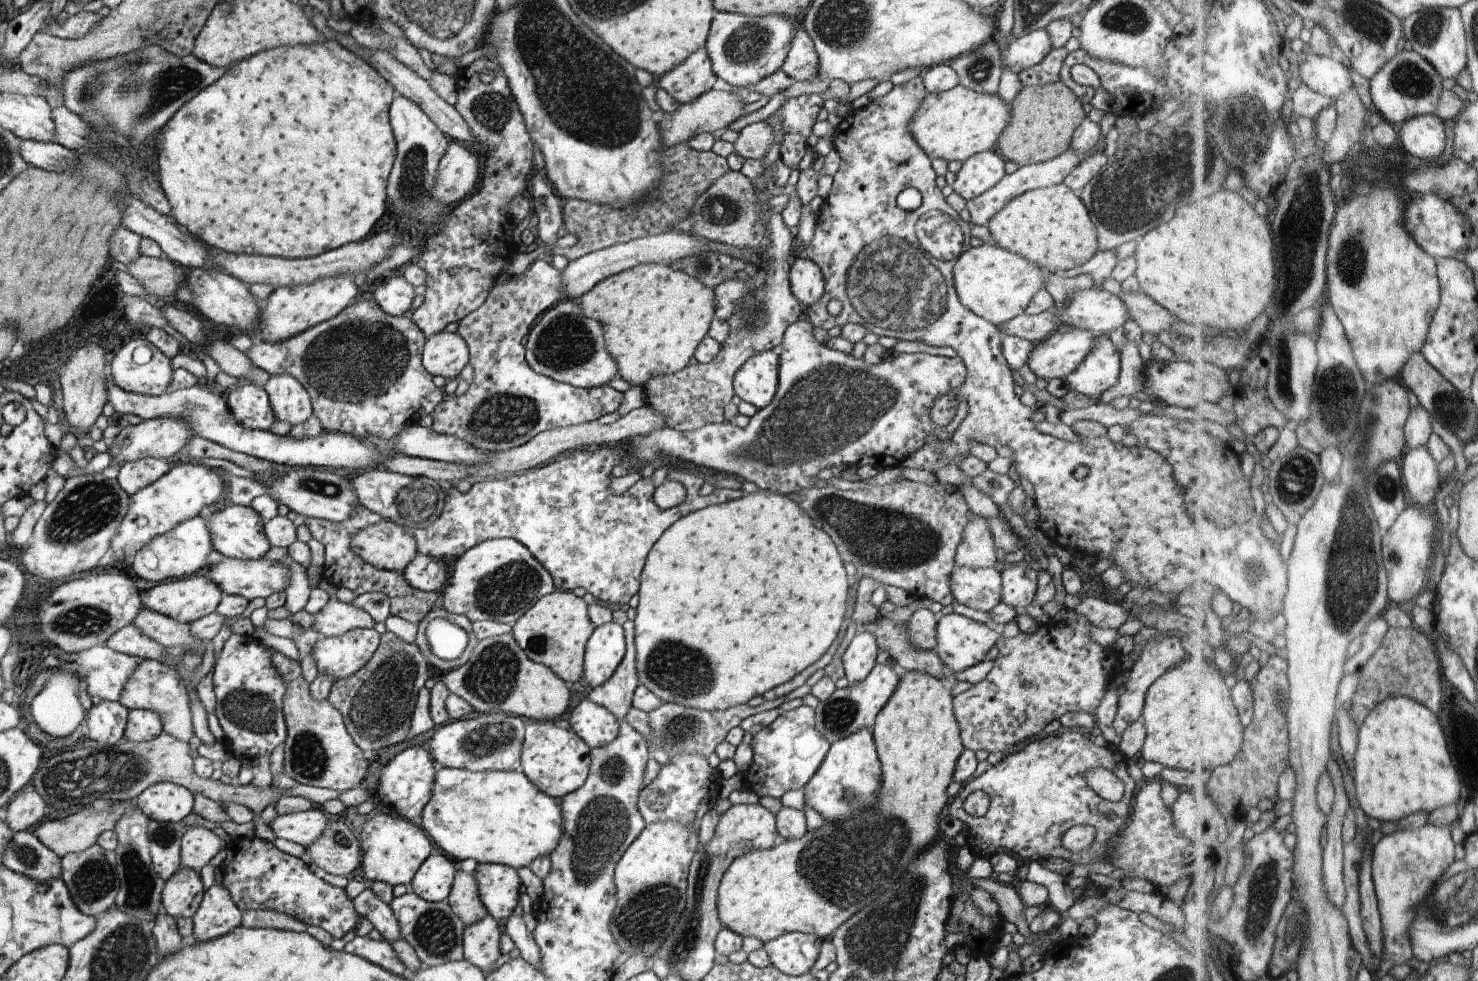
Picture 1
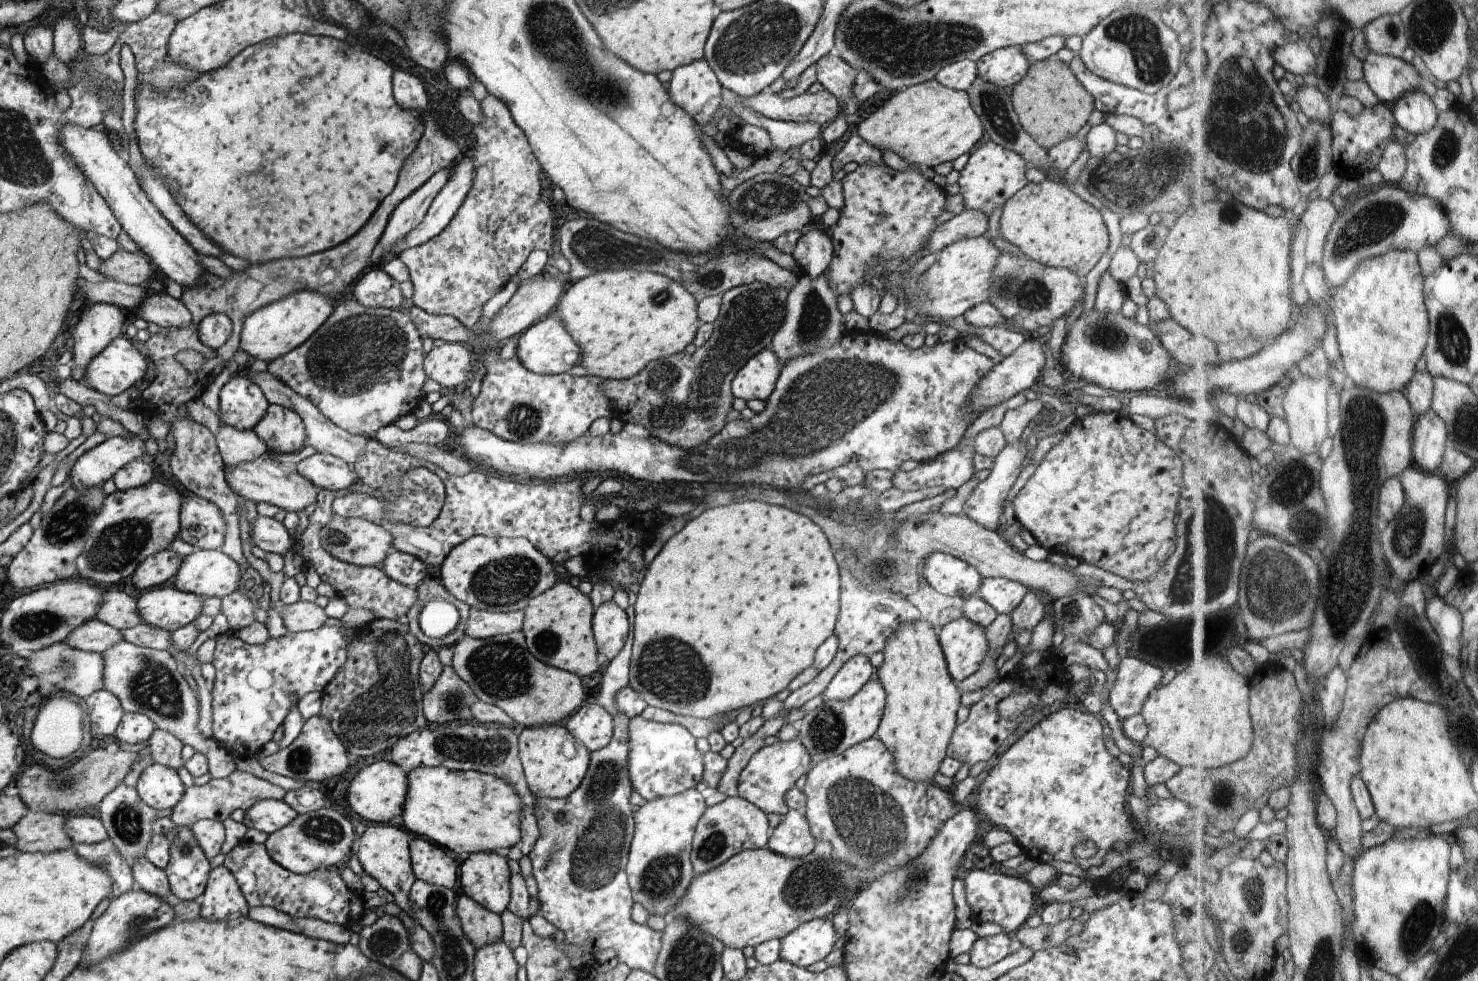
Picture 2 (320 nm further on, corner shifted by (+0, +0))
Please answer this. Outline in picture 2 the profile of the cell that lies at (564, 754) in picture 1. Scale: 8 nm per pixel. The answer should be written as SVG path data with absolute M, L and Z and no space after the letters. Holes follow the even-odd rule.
M562 726L524 727L519 735L519 749L527 785L536 799L566 798L584 780L590 766L590 751Z

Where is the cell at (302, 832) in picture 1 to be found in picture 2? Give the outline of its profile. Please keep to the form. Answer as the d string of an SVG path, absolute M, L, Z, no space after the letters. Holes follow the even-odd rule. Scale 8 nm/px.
M264 799L255 802L245 810L242 823L248 829L256 829L267 835L283 829L298 817L298 812L288 803L278 799Z

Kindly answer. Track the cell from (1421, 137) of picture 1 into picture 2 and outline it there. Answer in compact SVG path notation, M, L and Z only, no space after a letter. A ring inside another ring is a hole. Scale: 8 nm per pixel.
M1412 89L1393 105L1401 126L1412 133L1427 132L1438 124L1440 108L1423 89Z

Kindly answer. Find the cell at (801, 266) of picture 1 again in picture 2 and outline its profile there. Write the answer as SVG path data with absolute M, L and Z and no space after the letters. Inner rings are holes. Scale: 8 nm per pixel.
M810 230L801 234L792 256L800 272L809 277L817 277L829 268L833 257L833 242L823 230Z

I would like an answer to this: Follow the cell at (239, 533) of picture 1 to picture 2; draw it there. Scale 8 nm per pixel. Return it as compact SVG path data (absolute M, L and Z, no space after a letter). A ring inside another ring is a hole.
M192 495L182 500L179 535L184 542L201 549L220 549L227 534L227 522L216 503Z

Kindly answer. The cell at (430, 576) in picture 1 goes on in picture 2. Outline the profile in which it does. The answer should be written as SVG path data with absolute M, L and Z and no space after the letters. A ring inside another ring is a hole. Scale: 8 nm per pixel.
M392 549L378 568L382 569L388 578L416 588L419 582L427 578L427 566L419 558Z

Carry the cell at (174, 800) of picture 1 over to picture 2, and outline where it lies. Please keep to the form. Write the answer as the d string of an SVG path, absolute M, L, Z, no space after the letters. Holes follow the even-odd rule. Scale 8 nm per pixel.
M154 762L142 771L136 790L148 806L162 810L174 809L182 800L186 787L176 769Z

